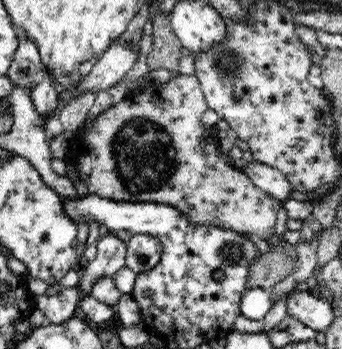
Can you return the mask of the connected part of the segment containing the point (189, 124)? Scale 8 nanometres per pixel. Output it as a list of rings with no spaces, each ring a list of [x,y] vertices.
[[[180,74],[177,77],[172,76],[172,79],[167,83],[159,84],[158,82],[149,81],[148,88],[143,88],[143,90],[145,91],[128,93],[122,101],[104,110],[95,117],[89,131],[82,135],[83,138],[77,137],[77,144],[68,158],[72,160],[77,176],[87,185],[89,196],[96,194],[101,198],[108,198],[115,202],[155,202],[160,205],[166,204],[183,211],[187,215],[187,219],[191,223],[195,223],[195,225],[225,227],[225,229],[233,229],[237,233],[251,233],[267,241],[271,235],[275,234],[277,229],[275,220],[277,220],[277,213],[281,210],[283,202],[257,188],[253,181],[240,169],[240,164],[239,166],[231,166],[225,163],[220,152],[218,140],[215,137],[215,132],[205,127],[201,122],[201,117],[209,110],[209,105],[205,100],[199,80],[194,75]]]

